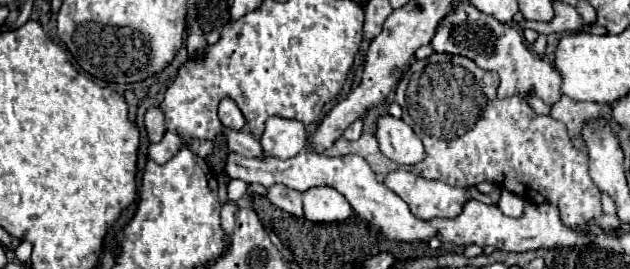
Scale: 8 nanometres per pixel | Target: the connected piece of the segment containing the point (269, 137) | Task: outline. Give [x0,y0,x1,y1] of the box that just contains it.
[260,117,306,159]

